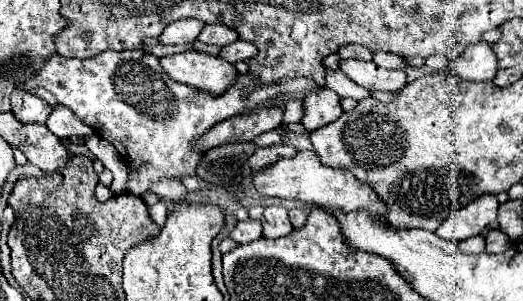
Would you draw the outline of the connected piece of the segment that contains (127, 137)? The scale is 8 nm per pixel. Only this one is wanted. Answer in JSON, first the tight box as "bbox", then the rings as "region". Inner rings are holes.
{"bbox":[24,50,318,196],"region":[[[104,50],[92,58],[64,58],[64,56],[52,56],[50,62],[44,64],[44,68],[38,72],[34,80],[28,80],[24,84],[24,90],[32,88],[46,88],[52,92],[58,100],[58,104],[70,108],[86,126],[90,126],[98,136],[108,140],[116,152],[132,166],[128,172],[126,192],[132,196],[142,196],[150,190],[152,184],[160,180],[182,180],[182,176],[196,176],[196,168],[202,160],[202,152],[196,148],[196,140],[200,140],[212,126],[216,126],[222,120],[228,120],[230,116],[236,116],[244,112],[246,108],[266,106],[278,96],[294,96],[308,90],[314,90],[318,84],[310,78],[282,78],[274,84],[258,84],[252,74],[238,76],[236,82],[222,94],[214,96],[206,90],[190,88],[186,84],[178,84],[162,72],[162,66],[158,64],[158,56],[148,54],[144,50]]]}

